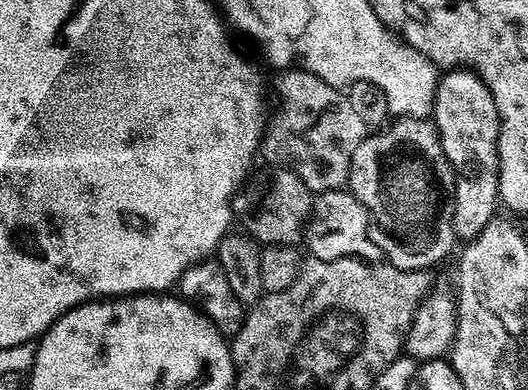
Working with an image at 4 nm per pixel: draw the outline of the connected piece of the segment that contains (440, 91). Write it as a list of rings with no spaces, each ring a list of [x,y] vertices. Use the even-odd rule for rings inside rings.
[[[448,71],[437,80],[434,124],[442,151],[456,172],[456,198],[454,199],[454,231],[461,242],[477,237],[497,216],[500,199],[500,160],[496,144],[500,134],[500,116],[494,107],[490,91],[482,79],[471,71]]]

